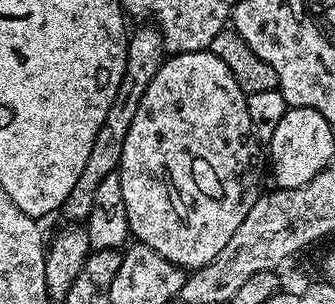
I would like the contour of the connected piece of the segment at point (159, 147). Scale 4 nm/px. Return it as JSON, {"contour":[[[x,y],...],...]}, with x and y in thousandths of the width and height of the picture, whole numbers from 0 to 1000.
{"contour":[[[633,171],[603,174],[531,174],[504,184],[490,217],[448,260],[448,286],[436,286],[436,313],[424,313],[424,339],[412,339],[412,365],[400,375],[400,405],[388,405],[388,431],[376,444],[376,484],[364,484],[364,523],[358,526],[355,572],[364,602],[364,655],[376,668],[376,720],[382,724],[382,763],[415,803],[448,813],[484,839],[484,852],[507,852],[528,878],[552,891],[582,891],[615,878],[645,849],[651,826],[687,799],[687,773],[710,760],[710,743],[734,707],[746,707],[746,681],[782,641],[776,592],[794,582],[794,556],[776,546],[776,503],[782,516],[782,477],[752,441],[746,418],[746,375],[734,368],[734,309],[710,286],[699,247],[663,194],[651,194]]]}

